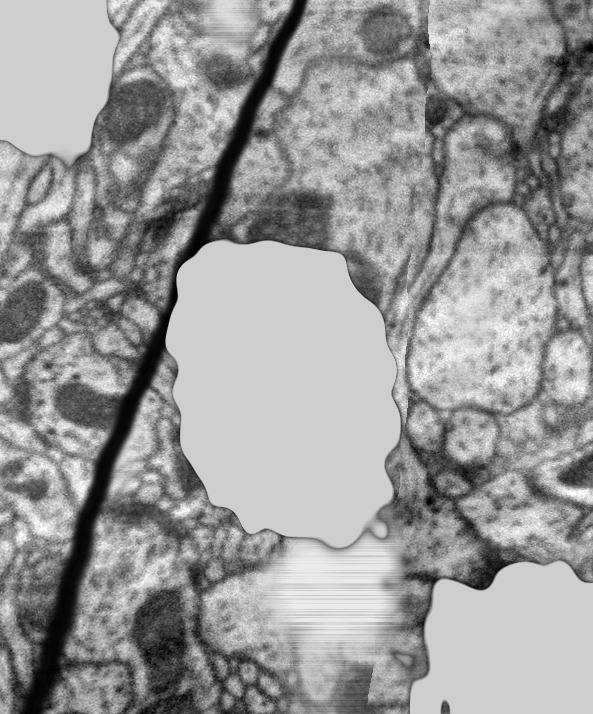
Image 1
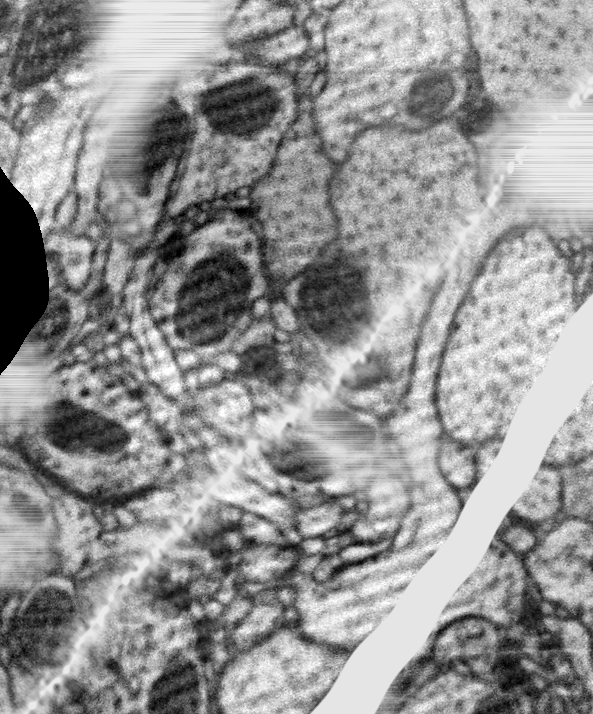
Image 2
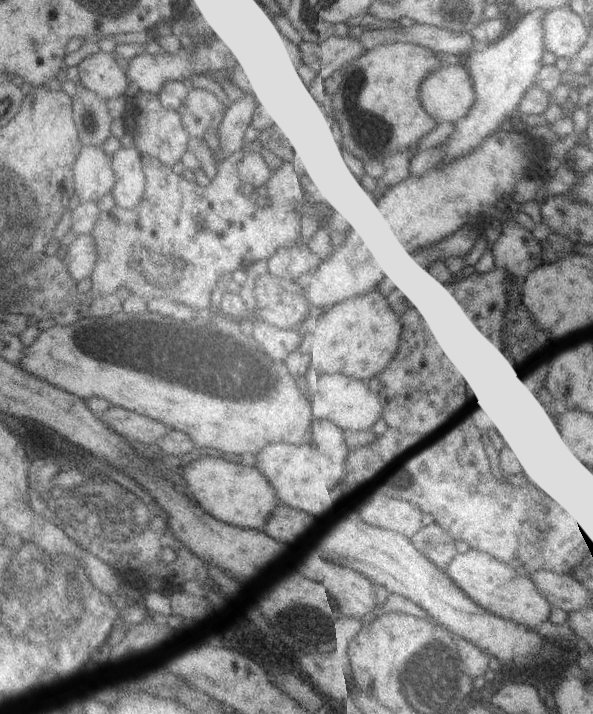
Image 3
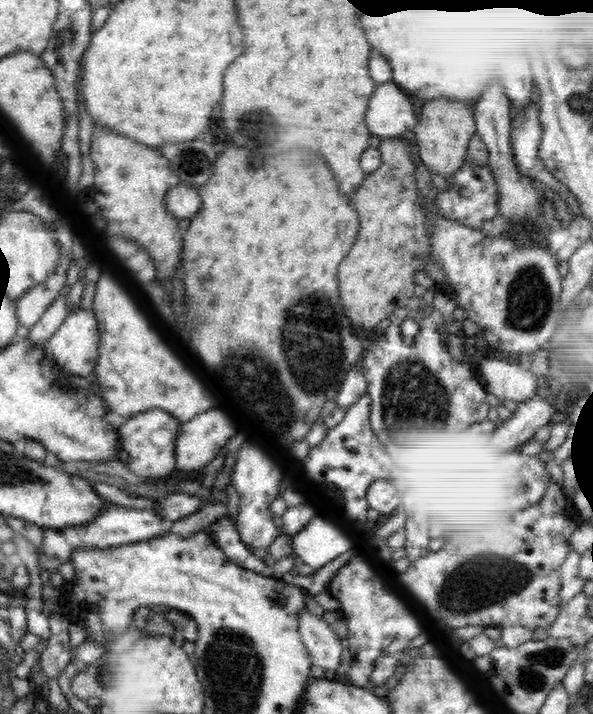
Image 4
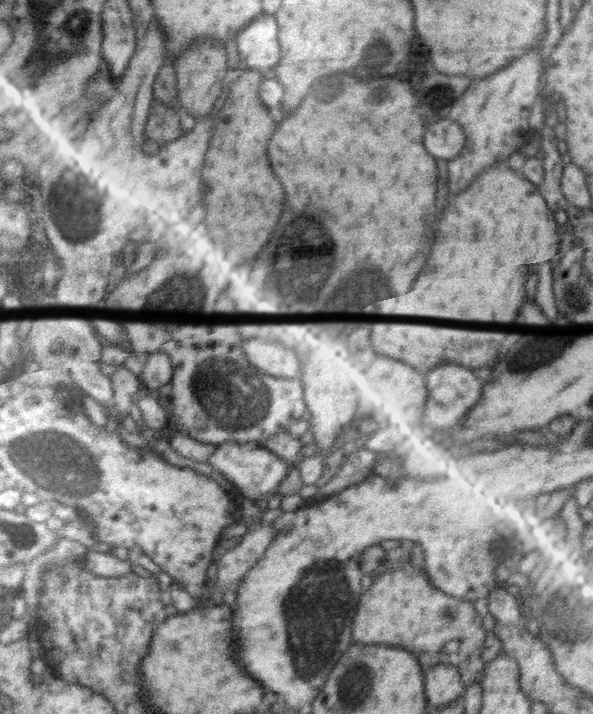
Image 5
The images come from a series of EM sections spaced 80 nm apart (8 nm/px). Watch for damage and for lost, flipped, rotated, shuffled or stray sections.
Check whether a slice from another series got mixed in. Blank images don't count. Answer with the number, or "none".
3

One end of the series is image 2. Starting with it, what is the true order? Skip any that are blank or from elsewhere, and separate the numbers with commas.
2, 1, 4, 5

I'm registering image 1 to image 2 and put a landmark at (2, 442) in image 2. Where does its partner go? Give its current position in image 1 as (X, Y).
(0, 408)

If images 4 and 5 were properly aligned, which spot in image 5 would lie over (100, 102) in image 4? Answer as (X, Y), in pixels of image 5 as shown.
(532, 45)

